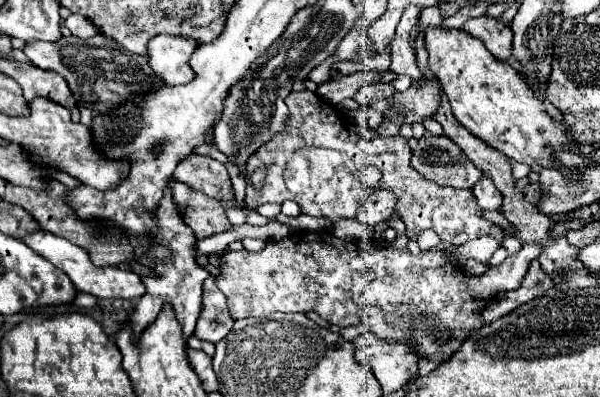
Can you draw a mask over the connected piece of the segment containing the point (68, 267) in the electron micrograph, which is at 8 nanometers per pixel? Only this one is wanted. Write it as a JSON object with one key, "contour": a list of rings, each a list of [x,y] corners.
{"contour":[[[37,231],[33,235],[25,237],[25,243],[41,257],[45,257],[47,261],[51,261],[57,269],[65,271],[73,285],[81,291],[81,293],[91,293],[99,299],[135,299],[135,297],[143,297],[145,293],[145,285],[141,283],[141,277],[137,273],[133,273],[127,267],[95,267],[87,255],[87,251],[83,247],[73,245],[71,241],[57,237],[49,231]]]}

